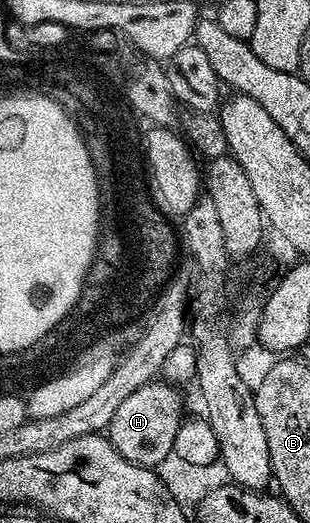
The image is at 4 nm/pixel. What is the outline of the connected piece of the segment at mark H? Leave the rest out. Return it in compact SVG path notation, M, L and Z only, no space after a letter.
M151 381L134 391L118 407L107 427L106 436L124 459L135 465L155 468L173 454L174 439L184 420L182 397L179 393L181 392L168 382Z

